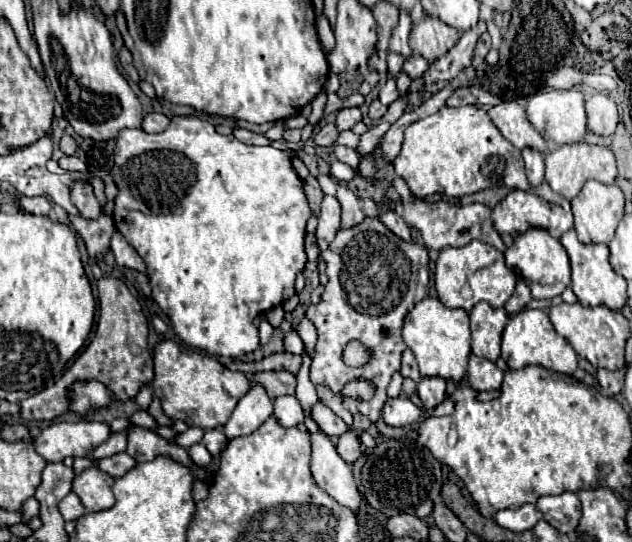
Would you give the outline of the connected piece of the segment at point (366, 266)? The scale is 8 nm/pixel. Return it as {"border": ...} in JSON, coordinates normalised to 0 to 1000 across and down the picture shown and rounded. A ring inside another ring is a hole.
{"border":[[[578,402],[571,413],[552,421],[552,424],[536,424],[524,454],[508,469],[508,480],[517,487],[517,509],[521,520],[514,524],[514,539],[505,554],[505,561],[492,561],[483,576],[483,583],[498,598],[502,605],[502,638],[495,653],[495,672],[492,672],[492,705],[514,708],[527,723],[543,720],[543,712],[562,697],[578,697],[593,712],[593,727],[587,738],[568,738],[568,734],[549,734],[543,731],[543,745],[555,764],[578,764],[584,768],[587,779],[597,779],[603,771],[603,756],[612,742],[612,708],[619,694],[634,679],[634,649],[644,642],[638,624],[634,624],[634,601],[641,579],[666,557],[679,542],[679,528],[666,528],[666,498],[676,498],[676,461],[663,450],[641,446],[628,439],[600,402]],[[552,627],[568,627],[587,646],[587,668],[571,675],[571,679],[552,679],[543,664],[543,642]]]}

